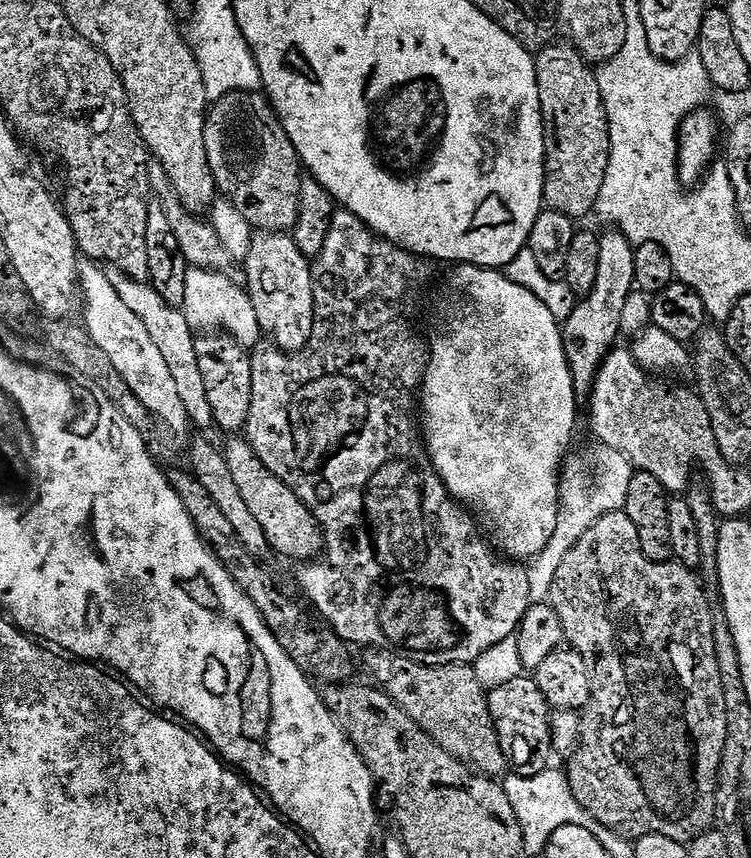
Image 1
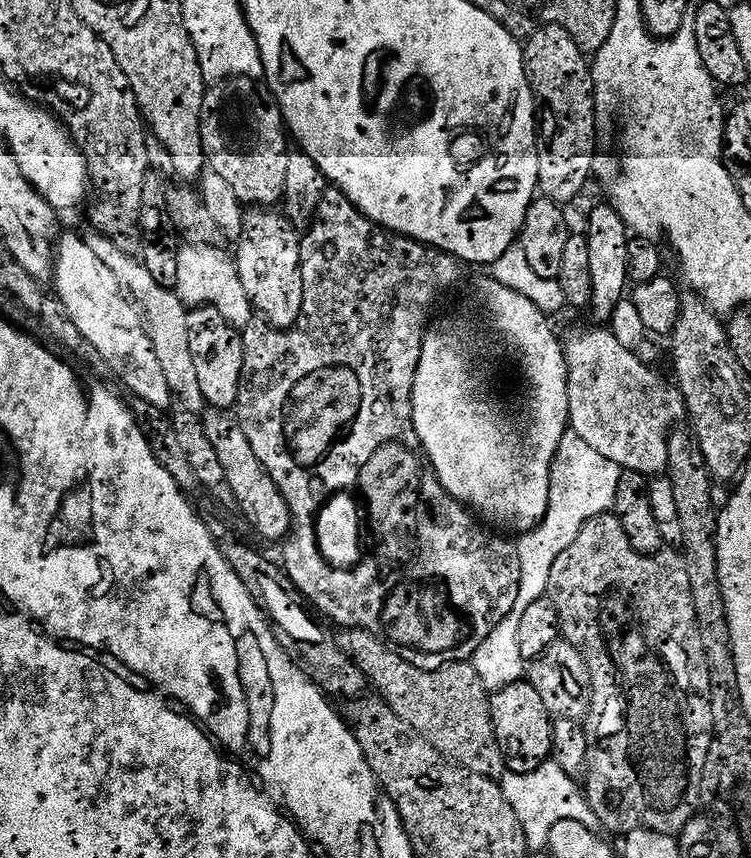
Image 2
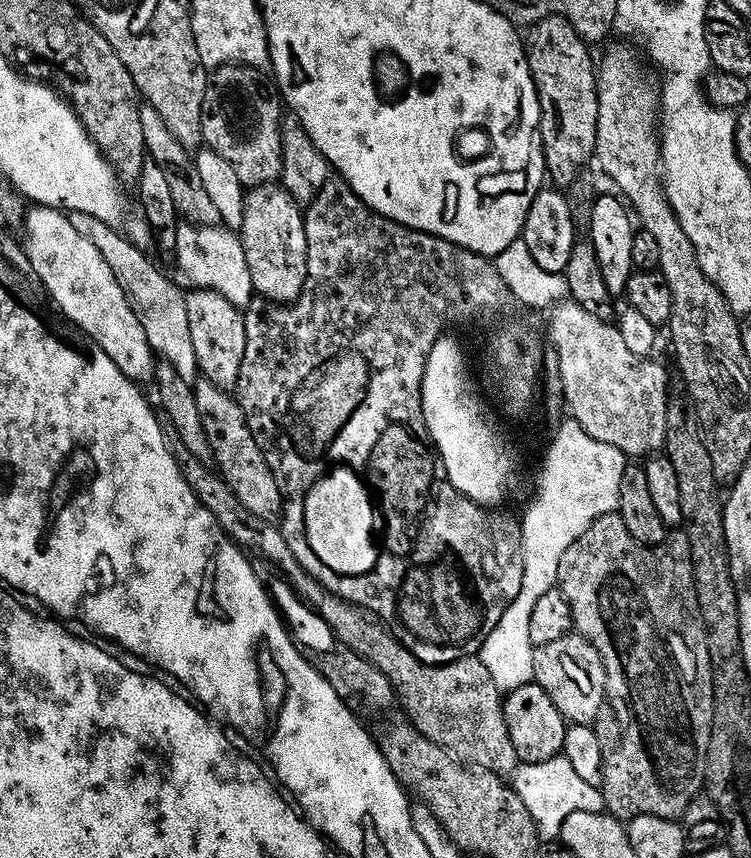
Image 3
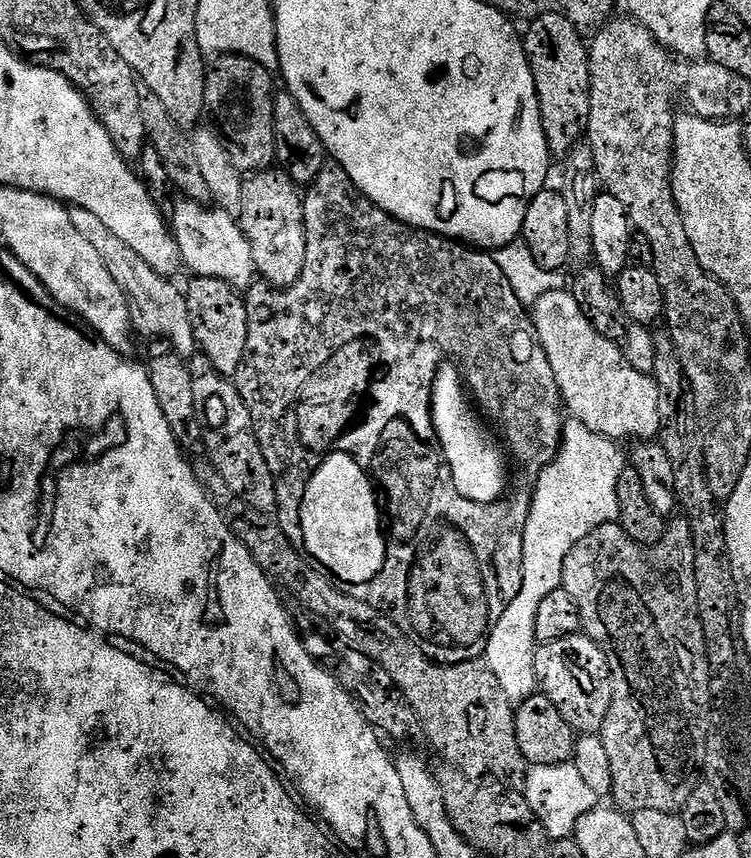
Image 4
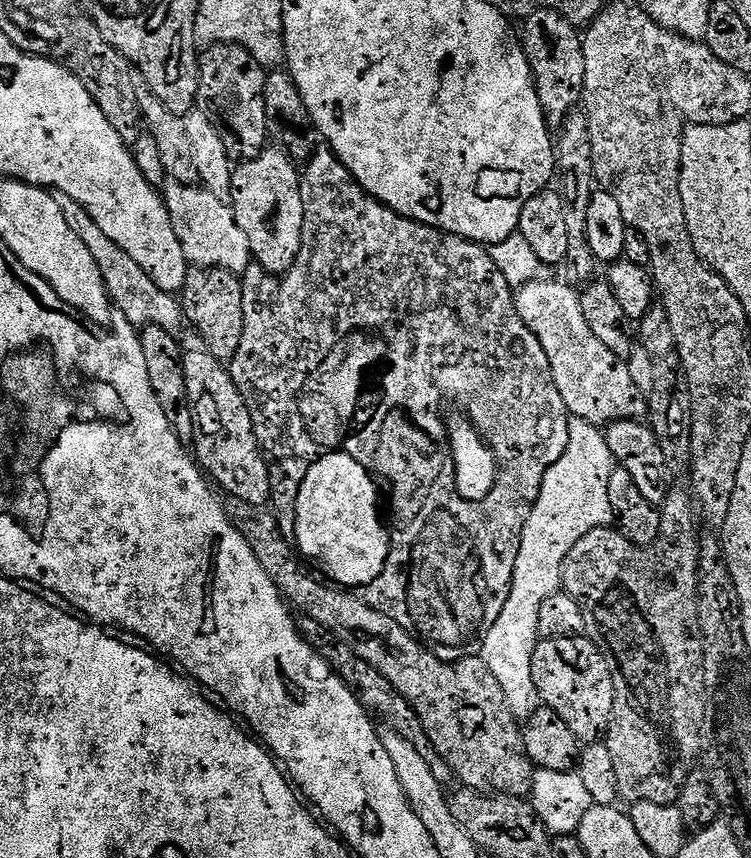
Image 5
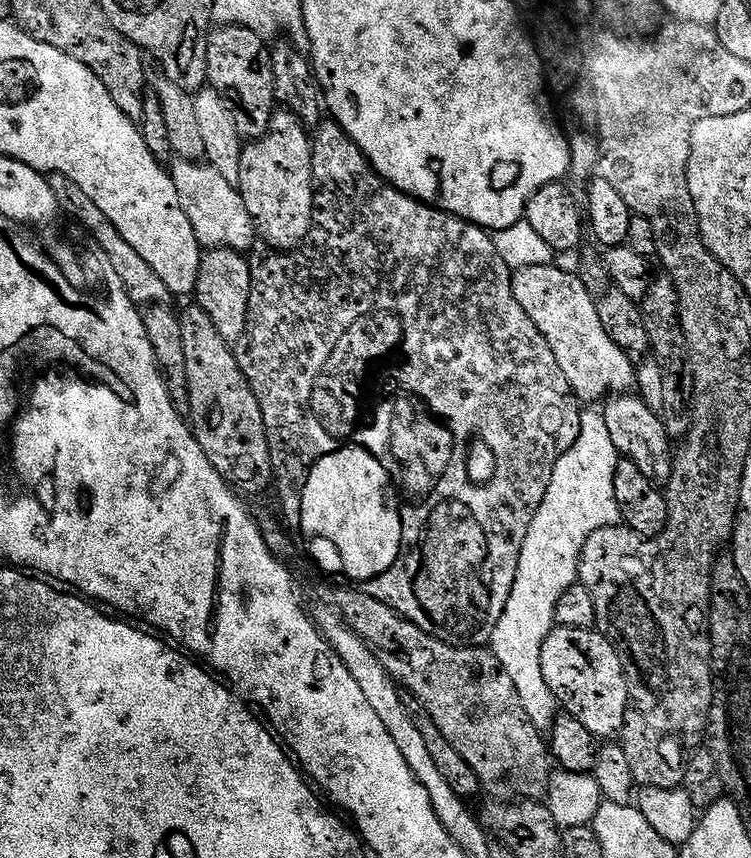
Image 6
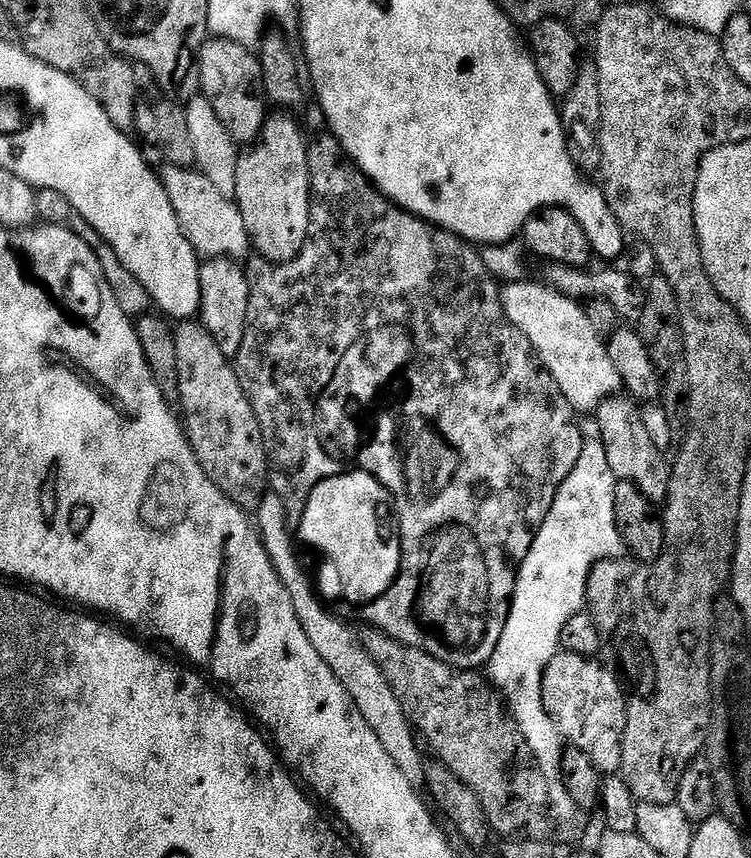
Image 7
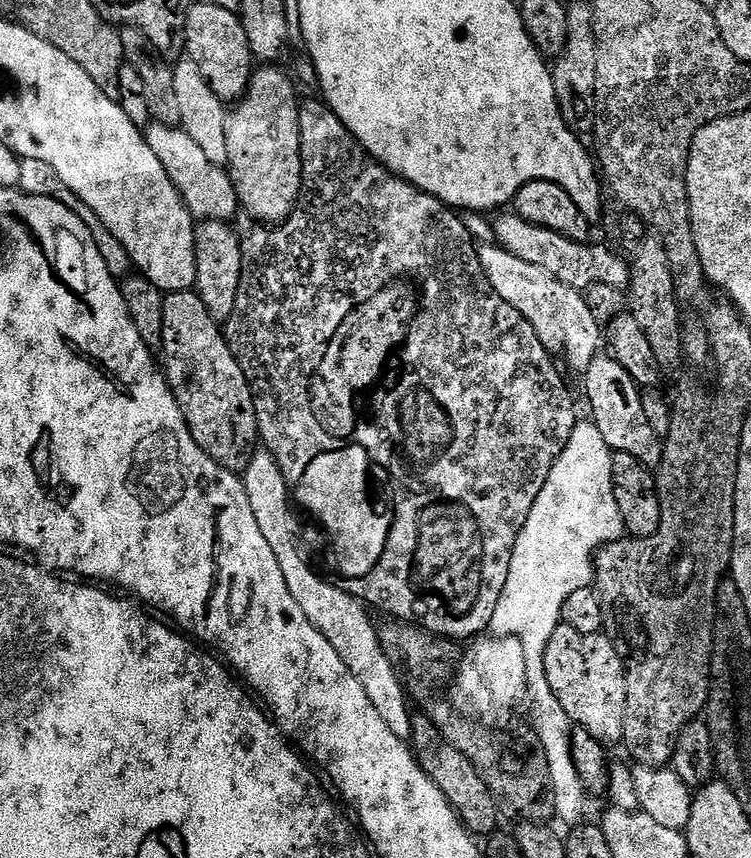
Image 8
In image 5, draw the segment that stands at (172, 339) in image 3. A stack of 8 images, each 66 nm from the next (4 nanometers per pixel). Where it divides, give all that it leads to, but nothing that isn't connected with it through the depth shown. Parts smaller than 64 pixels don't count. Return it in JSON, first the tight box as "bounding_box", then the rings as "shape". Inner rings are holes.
{"bounding_box":[63,199,186,334],"shape":[[[70,199],[63,201],[64,213],[72,221],[72,229],[83,238],[88,249],[94,254],[100,266],[100,272],[104,275],[104,282],[108,285],[108,291],[114,297],[115,303],[124,311],[123,319],[133,326],[154,326],[164,327],[166,331],[176,334],[179,333],[180,323],[185,323],[186,317],[181,301],[173,293],[159,288],[154,281],[126,254],[117,246],[113,240],[106,238],[106,234],[94,222],[94,218],[84,211],[78,202]]]}

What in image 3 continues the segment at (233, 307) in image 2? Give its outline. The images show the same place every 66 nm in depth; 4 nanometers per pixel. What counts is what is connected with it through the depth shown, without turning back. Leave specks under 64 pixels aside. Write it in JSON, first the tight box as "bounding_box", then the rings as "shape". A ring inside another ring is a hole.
{"bounding_box":[174,223,254,310],"shape":[[[181,223],[177,227],[177,246],[174,253],[180,272],[192,283],[191,287],[206,292],[217,292],[233,307],[244,310],[253,303],[254,291],[250,270],[247,268],[247,254],[243,242],[235,231],[224,226],[199,227]]]}

